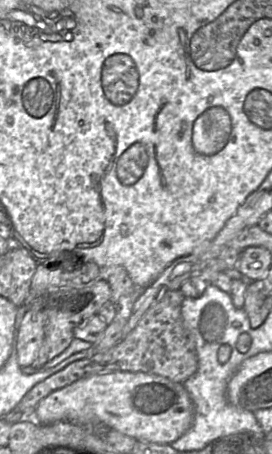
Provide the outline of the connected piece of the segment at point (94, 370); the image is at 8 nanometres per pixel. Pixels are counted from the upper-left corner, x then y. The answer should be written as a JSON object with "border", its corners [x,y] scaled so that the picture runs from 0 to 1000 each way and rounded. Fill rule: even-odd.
{"border":[[[662,637],[610,641],[548,681],[529,689],[500,720],[456,747],[379,778],[357,778],[331,789],[287,793],[246,804],[235,813],[188,826],[132,846],[103,861],[63,892],[88,912],[107,914],[107,927],[125,925],[125,903],[143,885],[210,857],[250,850],[276,839],[353,824],[408,822],[426,817],[529,819],[607,830],[647,844],[673,844],[699,833],[728,813],[728,791],[706,738],[676,722],[665,696],[665,672],[680,652]]]}

